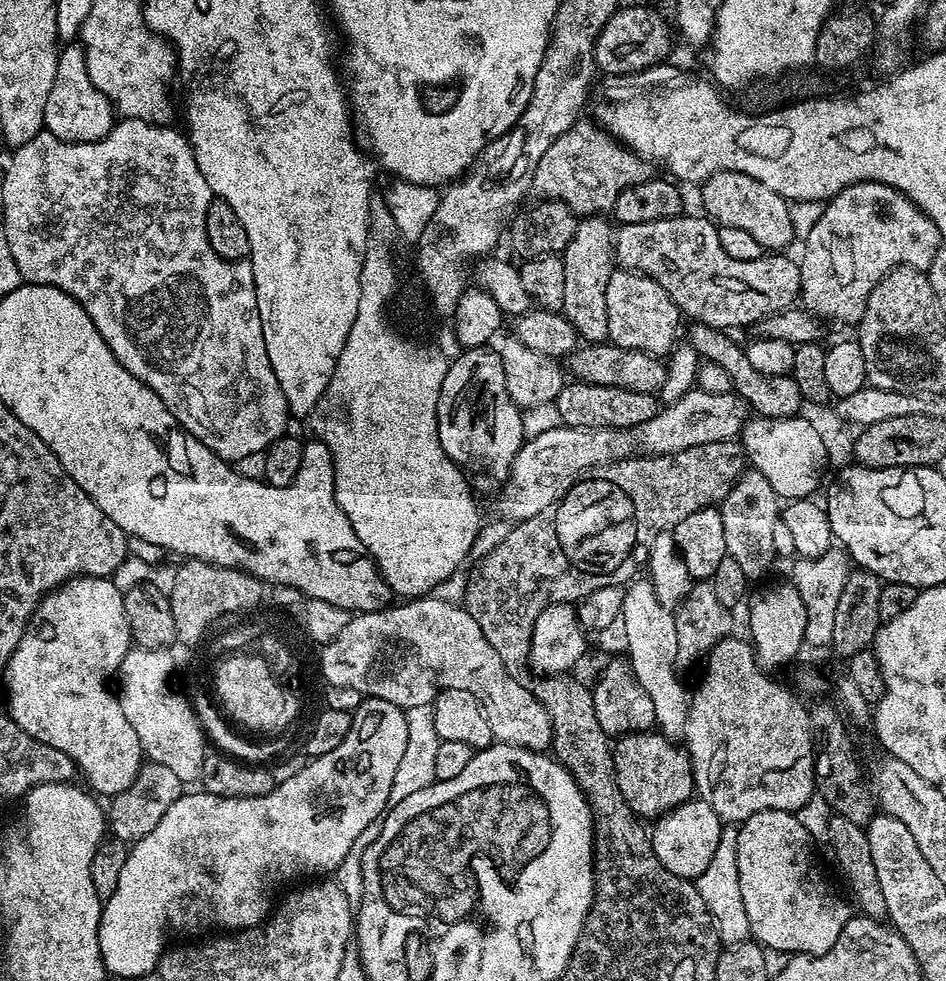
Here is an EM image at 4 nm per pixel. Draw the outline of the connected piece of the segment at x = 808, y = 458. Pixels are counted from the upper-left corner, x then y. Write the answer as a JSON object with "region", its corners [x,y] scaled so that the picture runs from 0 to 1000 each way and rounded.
{"region":[[[792,426],[786,430],[786,439],[780,448],[786,455],[790,472],[796,478],[807,478],[812,473],[811,480],[821,481],[829,489],[863,489],[867,480],[872,479],[876,472],[872,455],[869,455],[868,444],[859,435],[849,433],[848,440],[840,440],[837,428],[810,428]]]}

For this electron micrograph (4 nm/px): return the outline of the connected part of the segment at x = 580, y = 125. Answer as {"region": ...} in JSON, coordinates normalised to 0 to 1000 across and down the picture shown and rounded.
{"region":[[[625,121],[610,122],[594,141],[573,157],[567,176],[562,179],[563,197],[577,204],[592,204],[610,221],[637,220],[646,217],[653,206],[653,198],[662,190],[674,190],[674,186],[690,182],[691,171],[680,159],[673,159],[667,151],[661,151],[651,140],[640,135]]]}

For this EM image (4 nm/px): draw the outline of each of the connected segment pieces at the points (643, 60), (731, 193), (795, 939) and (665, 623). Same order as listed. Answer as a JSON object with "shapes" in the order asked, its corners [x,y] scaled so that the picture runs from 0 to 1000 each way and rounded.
{"shapes":[[[[681,4],[656,6],[651,13],[636,27],[632,43],[628,47],[630,68],[640,78],[661,77],[667,73],[678,73],[692,65],[701,65],[707,60],[706,52],[710,49],[711,30],[692,12]]],[[[760,174],[740,190],[742,195],[743,215],[756,226],[764,231],[789,234],[804,251],[804,254],[814,257],[828,256],[835,247],[838,248],[838,227],[835,226],[834,207],[828,200],[818,197],[814,190],[807,189],[799,181],[791,177],[783,177],[780,174]]],[[[805,826],[781,841],[778,850],[780,903],[784,903],[784,919],[789,924],[789,936],[793,936],[793,951],[798,960],[809,967],[815,968],[817,966],[820,970],[829,970],[828,972],[868,975],[873,972],[873,968],[877,968],[877,964],[882,964],[882,960],[886,960],[886,952],[890,952],[890,944],[894,944],[894,940],[901,937],[903,933],[902,927],[896,927],[895,919],[871,898],[871,893],[867,890],[866,883],[863,882],[863,873],[858,870],[858,856],[854,852],[857,852],[856,845],[848,842],[848,838],[844,838],[841,830],[839,828],[828,828],[827,826]]],[[[672,589],[663,596],[661,606],[661,614],[659,626],[662,632],[662,672],[664,677],[670,683],[670,691],[674,691],[674,695],[683,703],[683,707],[689,715],[691,720],[691,728],[693,729],[693,742],[705,752],[705,754],[718,755],[725,744],[725,736],[727,735],[727,715],[729,713],[728,702],[723,702],[721,694],[715,690],[717,678],[717,638],[715,637],[715,629],[711,621],[700,618],[696,614],[696,609],[691,603],[691,597],[685,589]]]]}

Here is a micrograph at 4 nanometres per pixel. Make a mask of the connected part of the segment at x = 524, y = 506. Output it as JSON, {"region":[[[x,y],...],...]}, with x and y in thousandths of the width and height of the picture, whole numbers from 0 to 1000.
{"region":[[[587,435],[569,441],[563,449],[562,445],[555,448],[543,467],[541,480],[535,490],[537,502],[541,505],[537,518],[541,521],[542,531],[549,532],[564,528],[564,524],[573,524],[573,520],[605,501],[610,489],[618,483],[669,464],[670,444],[667,439],[654,436]]]}

